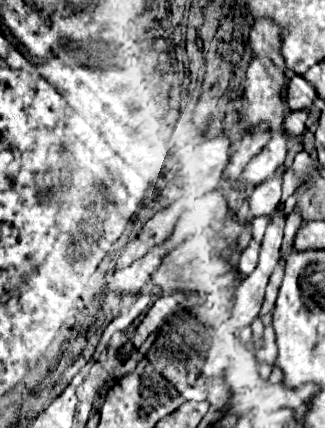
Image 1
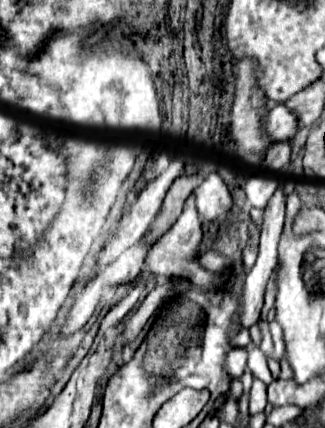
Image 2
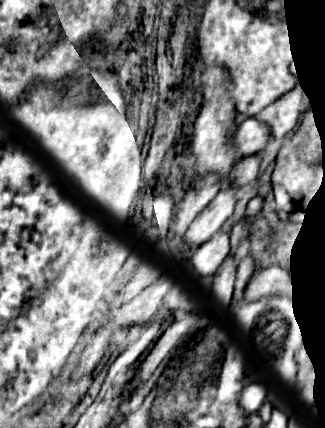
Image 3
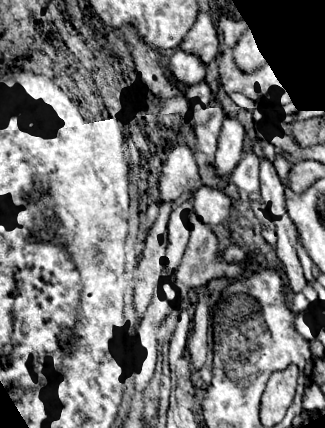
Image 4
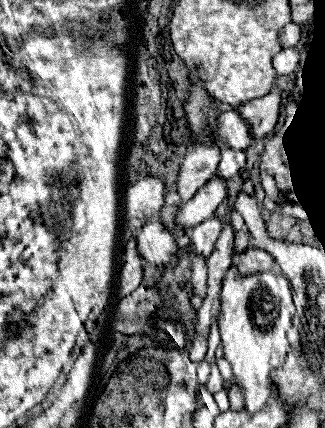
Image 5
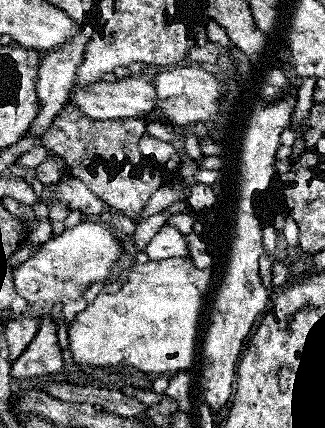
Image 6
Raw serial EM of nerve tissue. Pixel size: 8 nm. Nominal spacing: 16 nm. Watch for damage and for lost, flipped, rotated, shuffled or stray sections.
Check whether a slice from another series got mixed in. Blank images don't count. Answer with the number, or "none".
6

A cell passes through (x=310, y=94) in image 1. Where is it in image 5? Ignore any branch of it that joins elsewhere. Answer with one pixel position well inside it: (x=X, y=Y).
(x=234, y=133)

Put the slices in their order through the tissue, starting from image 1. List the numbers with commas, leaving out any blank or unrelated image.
1, 3, 2, 4, 5

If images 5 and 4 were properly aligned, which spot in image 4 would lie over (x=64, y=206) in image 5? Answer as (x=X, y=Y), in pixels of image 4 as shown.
(x=49, y=217)

